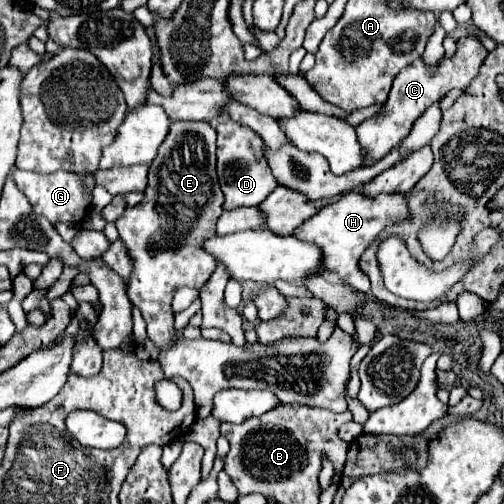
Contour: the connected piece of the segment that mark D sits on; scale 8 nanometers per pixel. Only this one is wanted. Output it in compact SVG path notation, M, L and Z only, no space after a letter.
M224 121L216 127L218 131L218 179L224 193L224 209L238 209L238 207L250 207L258 205L270 191L274 191L274 175L262 159L264 143L258 141L258 135L254 131L246 131L246 127L238 127L238 123Z

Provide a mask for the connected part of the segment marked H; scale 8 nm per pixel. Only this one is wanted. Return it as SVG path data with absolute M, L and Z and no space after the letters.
M348 193L348 195L342 195L338 201L324 205L318 213L308 217L302 225L298 225L292 231L292 237L304 243L314 243L322 253L322 267L326 271L340 275L340 279L346 281L352 289L368 293L370 279L361 270L358 259L362 251L376 239L376 235L386 225L392 225L406 215L408 215L408 207L406 207L404 195L380 195L376 199L368 199L360 193Z

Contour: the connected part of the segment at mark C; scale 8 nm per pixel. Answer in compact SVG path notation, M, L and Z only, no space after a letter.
M460 37L458 39L458 51L452 59L444 57L444 61L440 63L440 67L436 69L436 77L432 77L426 69L426 65L422 63L422 59L416 59L410 67L404 67L398 77L394 79L392 91L388 95L388 101L384 103L382 115L380 117L372 117L364 123L360 123L356 127L358 133L358 143L362 147L362 155L364 155L364 165L374 165L378 163L384 155L388 155L396 145L400 145L400 141L410 133L412 123L438 99L442 99L450 89L466 89L472 79L476 79L484 59L486 59L488 51L480 45L480 41L476 41L474 37Z

